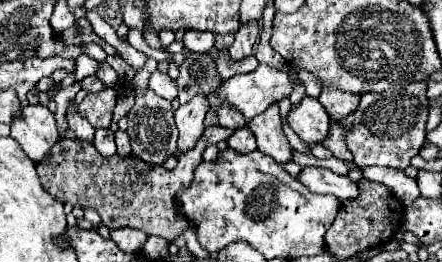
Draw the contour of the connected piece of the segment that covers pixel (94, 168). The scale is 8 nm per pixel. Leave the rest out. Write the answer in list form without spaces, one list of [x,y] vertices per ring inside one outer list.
[[[213,125],[213,127],[207,127],[203,131],[203,137],[199,137],[195,149],[183,153],[179,157],[179,163],[173,171],[167,171],[163,165],[149,165],[133,155],[129,157],[119,157],[119,155],[113,155],[113,157],[101,157],[97,153],[97,149],[91,145],[91,143],[85,143],[85,141],[71,141],[71,139],[63,139],[59,143],[55,143],[51,147],[51,153],[47,155],[47,161],[41,161],[37,163],[37,175],[39,175],[39,181],[43,185],[43,189],[57,201],[61,203],[73,203],[75,207],[93,207],[99,215],[101,215],[101,221],[109,227],[109,229],[119,229],[119,227],[133,227],[133,229],[141,229],[145,231],[147,235],[159,235],[163,239],[167,239],[169,243],[181,235],[181,231],[185,231],[189,227],[187,219],[179,215],[177,211],[177,201],[175,201],[175,195],[181,187],[187,187],[189,181],[193,179],[193,169],[199,165],[201,161],[201,153],[205,151],[205,147],[209,143],[219,143],[221,139],[227,139],[231,137],[231,129],[223,129],[221,125]]]

